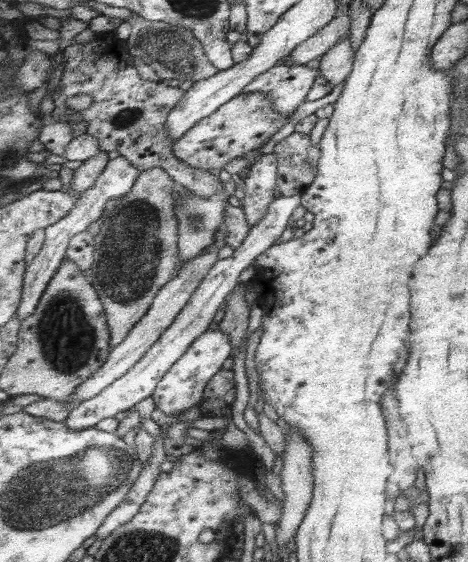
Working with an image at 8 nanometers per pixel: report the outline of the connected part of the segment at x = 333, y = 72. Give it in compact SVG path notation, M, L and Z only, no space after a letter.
M344 36L332 51L322 57L318 66L322 69L322 75L327 78L327 81L332 86L336 86L350 76L356 56L357 54L352 50L350 36Z

